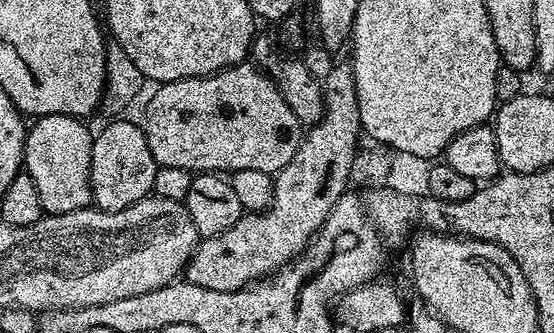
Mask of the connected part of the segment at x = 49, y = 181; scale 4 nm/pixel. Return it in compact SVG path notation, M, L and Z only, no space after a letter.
M44 115L29 124L24 171L32 177L46 215L84 211L91 206L90 170L94 135L82 123L85 122L77 115Z

